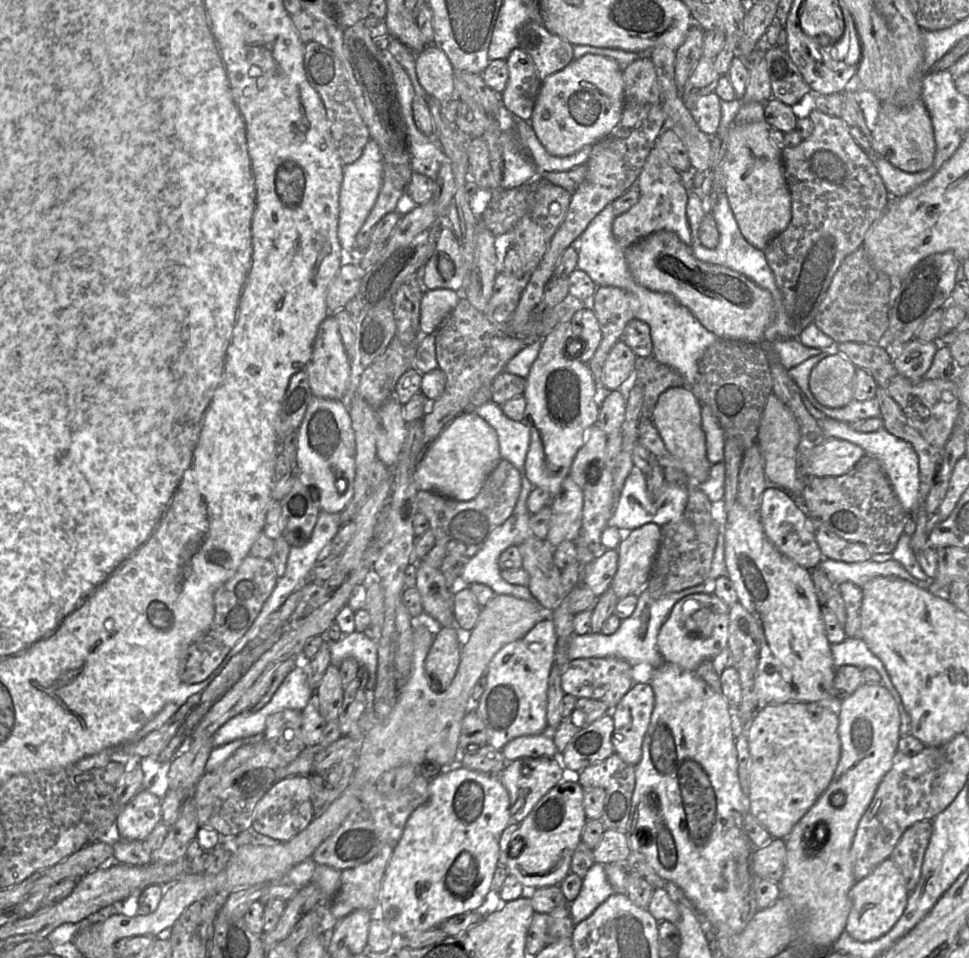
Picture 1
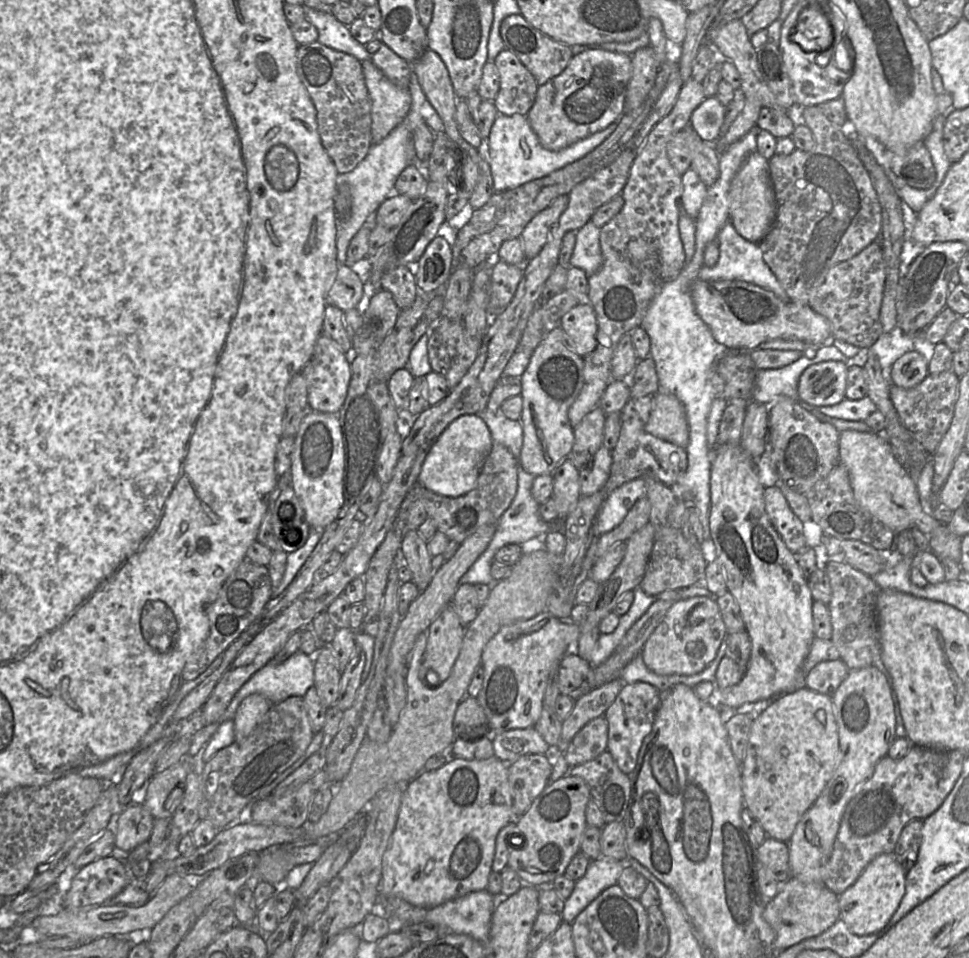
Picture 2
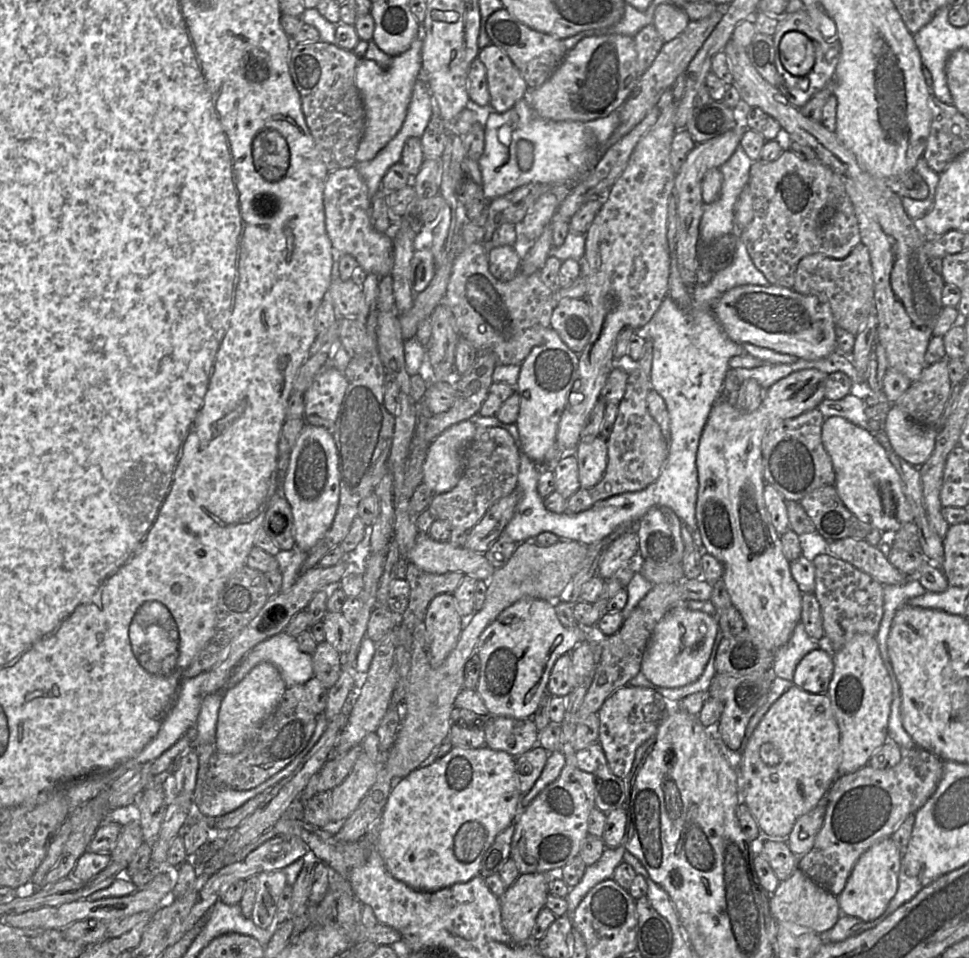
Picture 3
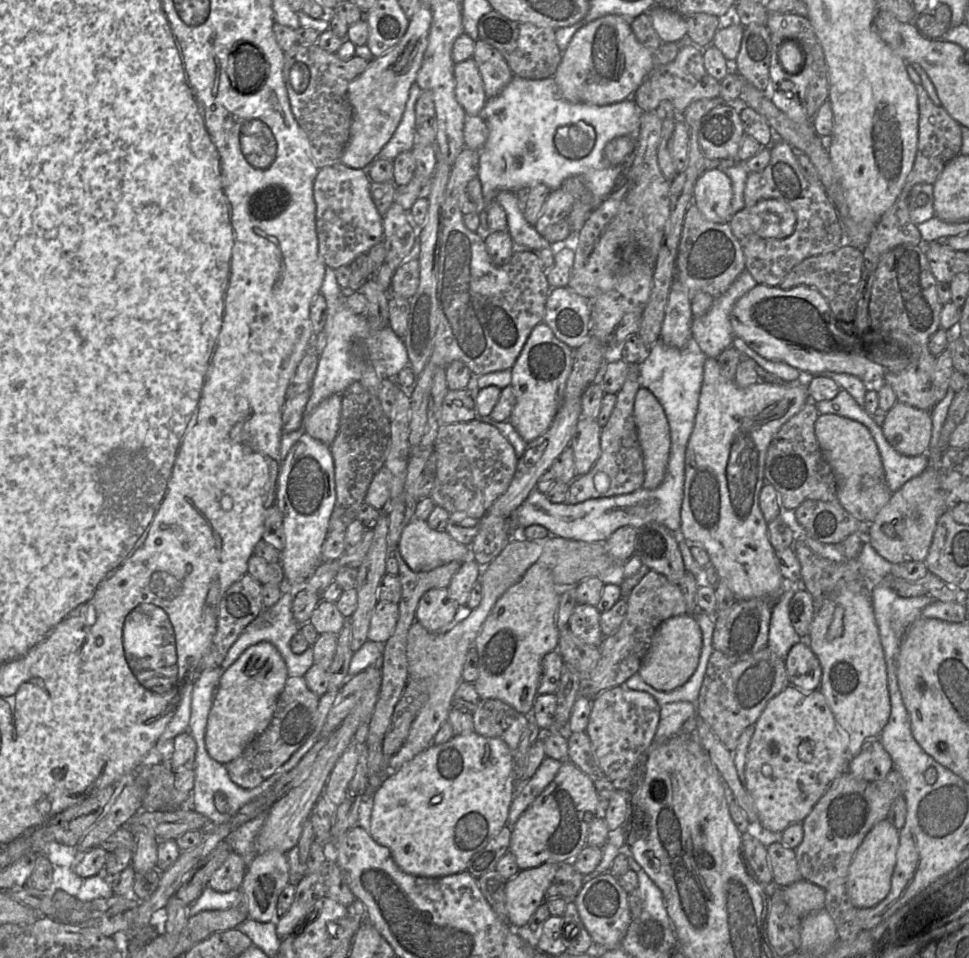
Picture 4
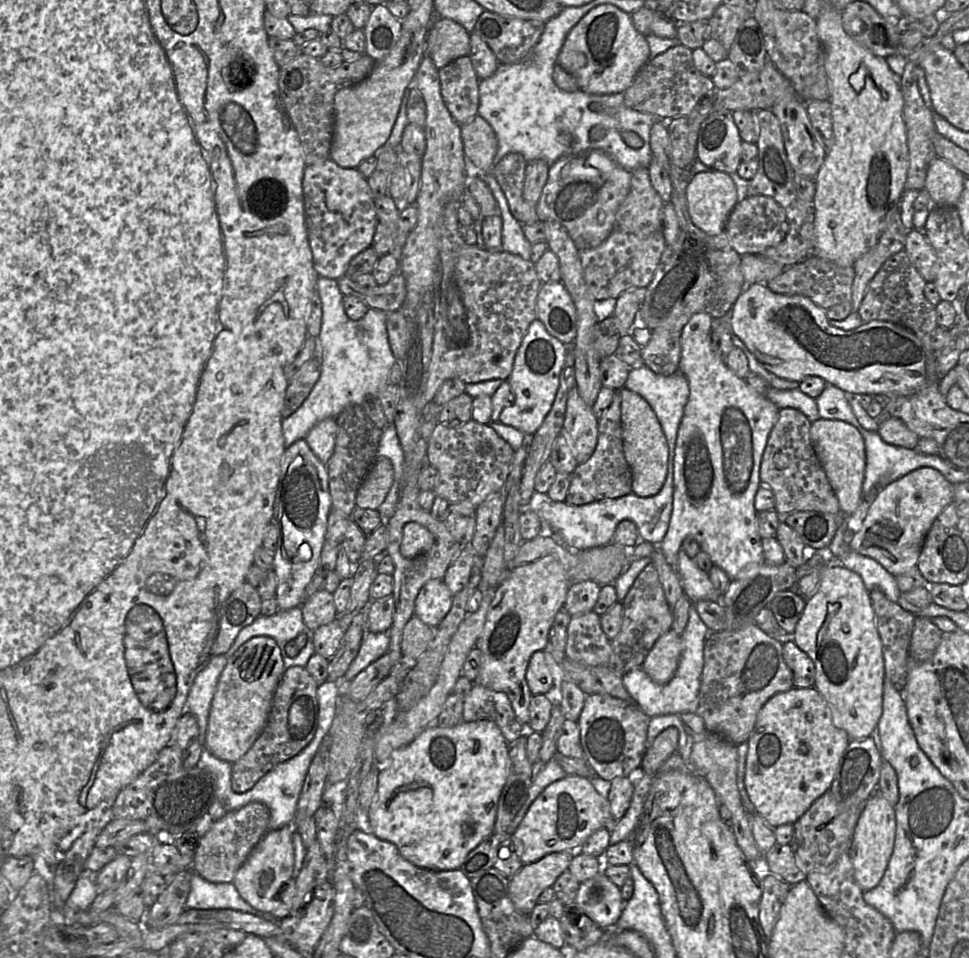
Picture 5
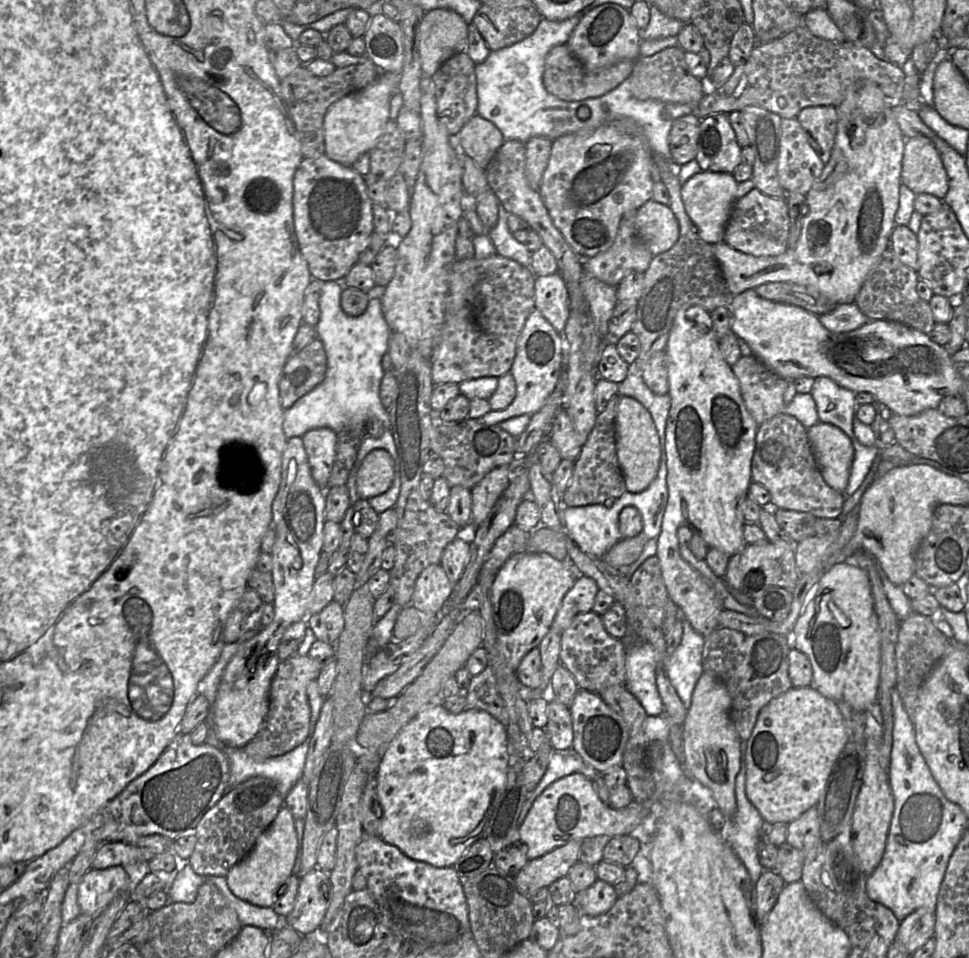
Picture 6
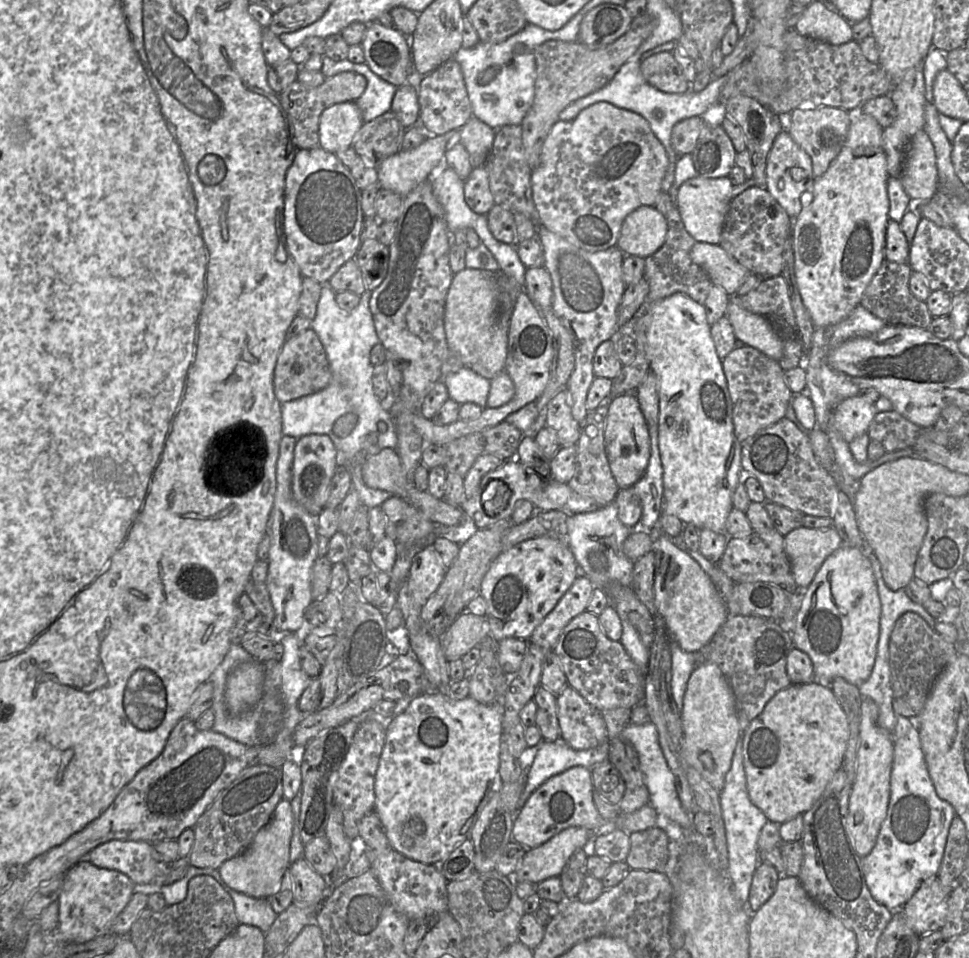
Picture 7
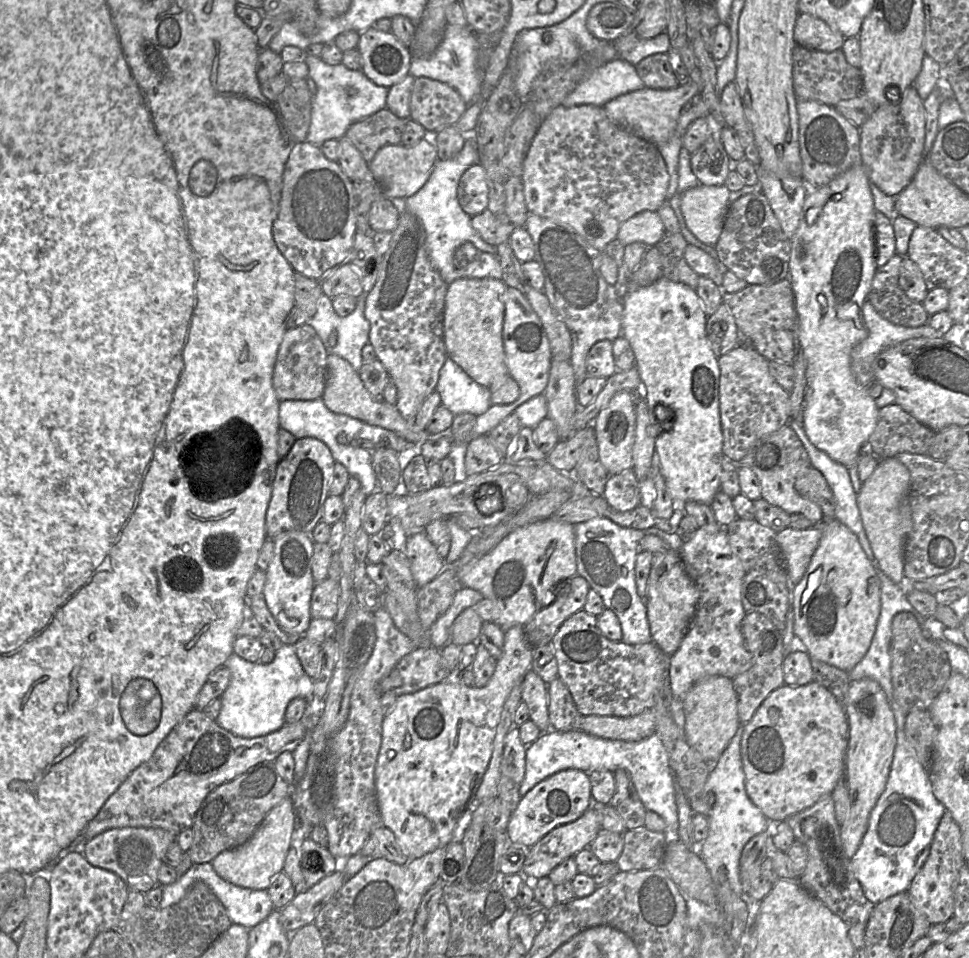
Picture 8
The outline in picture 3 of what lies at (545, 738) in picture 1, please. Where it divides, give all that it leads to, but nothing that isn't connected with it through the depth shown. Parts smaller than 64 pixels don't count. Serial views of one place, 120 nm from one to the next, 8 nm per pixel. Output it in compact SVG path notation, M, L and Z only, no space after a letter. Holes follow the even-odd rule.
M488 716L483 728L486 746L518 757L539 744L539 731L532 718Z

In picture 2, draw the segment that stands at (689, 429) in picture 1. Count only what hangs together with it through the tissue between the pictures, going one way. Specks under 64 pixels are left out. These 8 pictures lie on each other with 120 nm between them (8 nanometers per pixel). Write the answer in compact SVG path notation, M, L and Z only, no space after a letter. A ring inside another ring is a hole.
M661 389L653 395L646 430L657 438L686 448L689 442L688 421L684 406L675 395Z

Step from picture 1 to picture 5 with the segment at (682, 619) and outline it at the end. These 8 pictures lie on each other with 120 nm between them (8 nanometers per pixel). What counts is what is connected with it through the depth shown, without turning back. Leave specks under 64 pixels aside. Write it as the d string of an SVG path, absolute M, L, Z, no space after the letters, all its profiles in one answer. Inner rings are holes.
M670 629L656 640L642 669L657 684L667 684L676 673L681 651L680 635Z

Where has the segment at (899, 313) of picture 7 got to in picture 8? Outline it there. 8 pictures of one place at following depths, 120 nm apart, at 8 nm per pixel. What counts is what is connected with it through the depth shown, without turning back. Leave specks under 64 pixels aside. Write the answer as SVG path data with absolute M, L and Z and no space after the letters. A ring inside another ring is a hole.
M895 254L877 269L867 299L889 322L905 327L919 327L928 323L930 315L921 303L912 301L899 287L899 273L904 257Z

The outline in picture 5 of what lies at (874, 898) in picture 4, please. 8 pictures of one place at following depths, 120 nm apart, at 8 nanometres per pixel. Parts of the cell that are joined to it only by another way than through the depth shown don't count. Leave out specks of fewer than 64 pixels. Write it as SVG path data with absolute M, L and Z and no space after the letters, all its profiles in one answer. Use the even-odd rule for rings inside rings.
M878 792L863 804L850 846L854 877L862 891L875 888L881 881L893 852L896 830L894 807Z

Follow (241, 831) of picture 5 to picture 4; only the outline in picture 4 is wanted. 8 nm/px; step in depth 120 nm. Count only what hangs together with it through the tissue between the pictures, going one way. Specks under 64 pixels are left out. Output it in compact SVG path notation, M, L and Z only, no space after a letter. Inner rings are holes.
M231 852L210 877L208 887L216 892L239 890L246 870L246 860L239 854Z

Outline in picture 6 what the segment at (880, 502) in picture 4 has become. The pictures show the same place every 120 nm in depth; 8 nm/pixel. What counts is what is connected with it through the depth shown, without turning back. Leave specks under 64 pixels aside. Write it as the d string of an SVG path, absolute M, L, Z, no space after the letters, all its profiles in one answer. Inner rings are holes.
M822 422L808 428L807 435L823 479L844 494L854 458L850 438L840 428Z

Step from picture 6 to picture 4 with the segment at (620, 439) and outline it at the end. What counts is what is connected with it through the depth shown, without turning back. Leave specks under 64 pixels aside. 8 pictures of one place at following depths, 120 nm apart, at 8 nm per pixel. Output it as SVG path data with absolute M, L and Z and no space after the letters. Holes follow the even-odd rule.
M641 387L636 394L634 420L645 470L642 488L653 490L664 480L671 438L664 409L647 388Z

